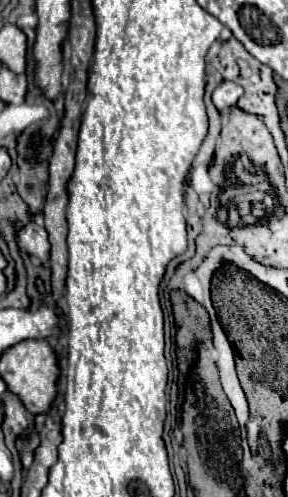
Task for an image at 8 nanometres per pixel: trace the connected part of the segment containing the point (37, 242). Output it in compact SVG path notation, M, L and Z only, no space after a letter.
M30 222L24 230L18 232L18 244L22 250L40 258L44 264L50 262L50 242L44 226L40 226L38 222Z

